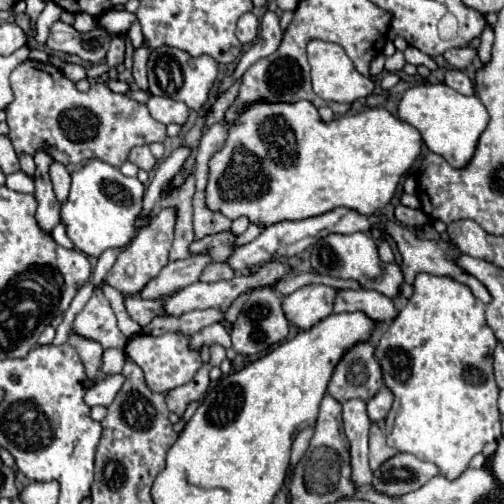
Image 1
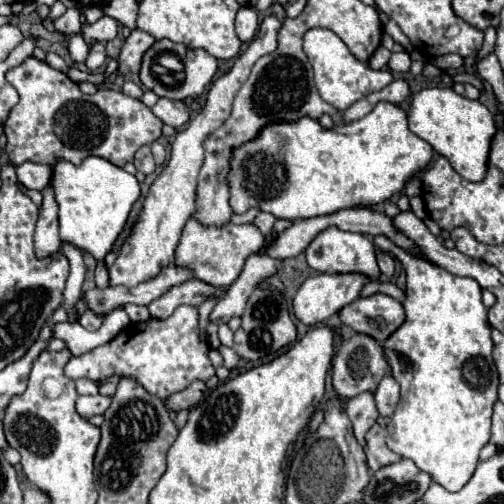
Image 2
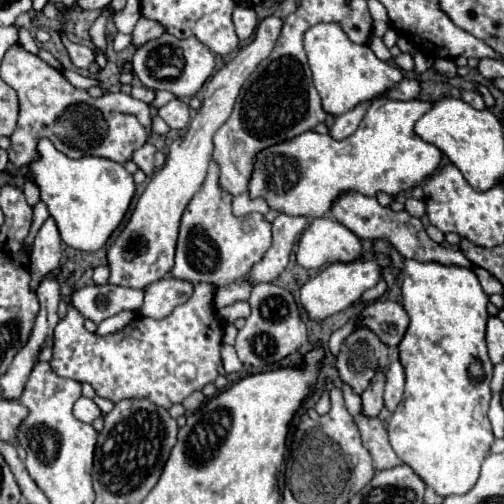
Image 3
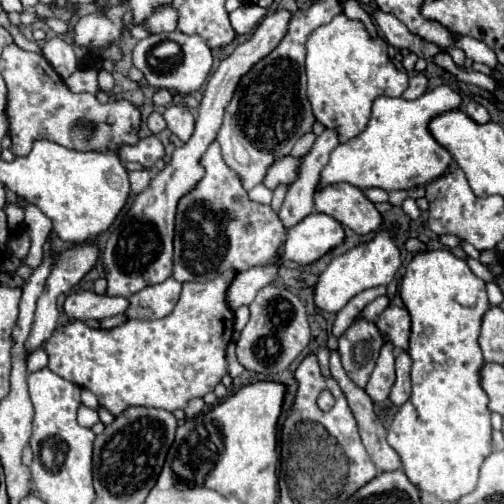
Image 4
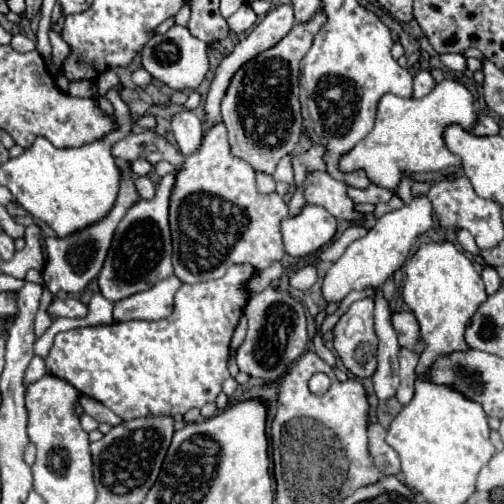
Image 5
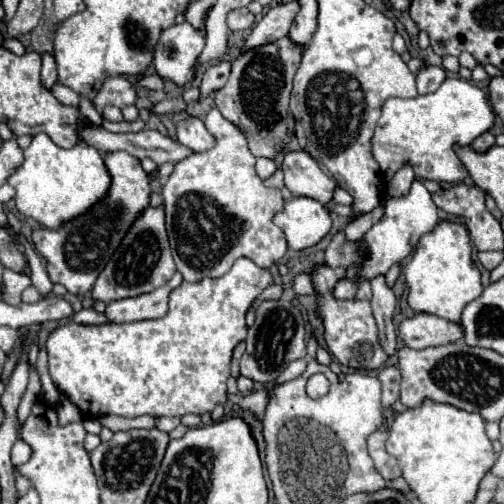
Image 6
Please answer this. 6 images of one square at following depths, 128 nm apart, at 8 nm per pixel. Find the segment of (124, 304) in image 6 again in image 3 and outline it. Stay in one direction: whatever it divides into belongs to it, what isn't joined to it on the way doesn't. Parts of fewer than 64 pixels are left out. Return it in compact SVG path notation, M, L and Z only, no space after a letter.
M162 278L146 288L146 298L140 316L148 318L166 318L176 306L188 302L194 292L194 284L178 278Z

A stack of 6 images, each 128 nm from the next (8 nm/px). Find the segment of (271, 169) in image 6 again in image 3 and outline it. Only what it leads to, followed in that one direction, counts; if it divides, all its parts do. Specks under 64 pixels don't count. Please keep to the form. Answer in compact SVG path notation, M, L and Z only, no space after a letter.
M240 194L232 200L232 212L236 216L246 216L246 214L252 214L252 212L260 212L260 214L266 214L270 208L268 204L262 200L262 198L256 198L256 200L250 200L248 194Z

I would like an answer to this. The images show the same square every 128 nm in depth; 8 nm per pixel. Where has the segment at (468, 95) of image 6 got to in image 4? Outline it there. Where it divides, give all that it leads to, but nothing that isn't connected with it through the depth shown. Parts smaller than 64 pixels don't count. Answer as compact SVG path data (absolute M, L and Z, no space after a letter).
M438 86L434 90L424 92L424 96L416 100L404 98L388 98L380 96L374 100L372 116L364 132L354 136L352 140L338 144L328 164L320 174L318 188L348 182L360 190L382 188L390 190L412 190L428 184L430 180L444 174L452 161L448 150L442 150L438 142L428 132L428 122L436 114L458 108L462 102L460 94L448 86Z

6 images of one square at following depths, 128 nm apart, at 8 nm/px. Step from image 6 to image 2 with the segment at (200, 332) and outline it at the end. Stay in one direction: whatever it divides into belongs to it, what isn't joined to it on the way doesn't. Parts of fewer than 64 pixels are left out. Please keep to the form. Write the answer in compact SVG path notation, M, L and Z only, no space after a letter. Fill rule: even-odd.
M62 242L60 250L70 262L70 276L68 276L66 290L64 290L64 306L68 310L68 318L74 322L74 320L78 320L76 312L74 312L74 302L82 296L82 282L84 282L84 270L86 268L84 268L82 252L76 246L72 246L68 242ZM180 306L166 320L146 320L126 326L108 344L86 352L80 358L70 358L64 372L68 378L76 380L86 376L98 384L112 374L132 376L150 394L166 400L170 394L184 390L196 378L206 382L214 376L214 366L208 360L208 344L198 338L198 310L192 306Z

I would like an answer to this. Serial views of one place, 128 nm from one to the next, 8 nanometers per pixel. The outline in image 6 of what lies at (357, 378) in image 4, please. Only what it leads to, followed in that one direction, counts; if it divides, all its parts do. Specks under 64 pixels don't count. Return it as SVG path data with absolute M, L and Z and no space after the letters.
M318 266L312 272L312 282L318 292L318 312L324 320L324 336L326 336L326 346L330 354L342 364L342 366L352 366L360 370L376 370L386 364L388 356L378 344L376 336L376 322L372 316L372 308L368 300L334 300L332 288L338 280L344 278L344 268L330 268L330 266Z

